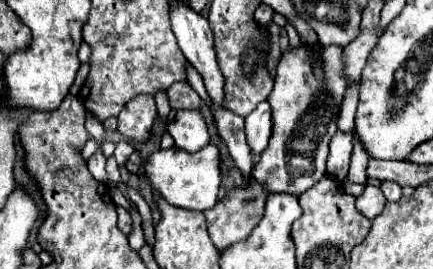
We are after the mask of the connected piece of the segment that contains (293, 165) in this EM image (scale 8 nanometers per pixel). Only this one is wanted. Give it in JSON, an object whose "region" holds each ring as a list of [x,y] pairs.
{"region":[[[300,41],[298,47],[288,47],[288,51],[278,63],[274,89],[268,95],[268,103],[272,107],[272,137],[270,145],[260,155],[252,171],[252,175],[260,183],[266,183],[266,189],[270,193],[300,195],[326,175],[328,143],[338,131],[338,115],[344,91],[348,87],[348,77],[344,73],[346,63],[342,47],[322,47],[320,61],[324,79],[318,79],[314,75],[310,47],[304,45],[304,41]]]}

